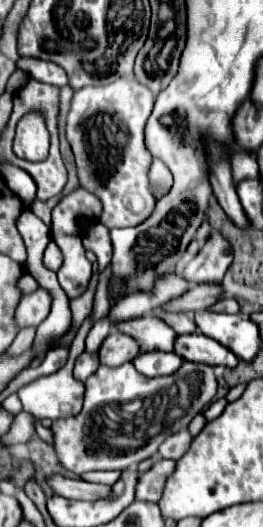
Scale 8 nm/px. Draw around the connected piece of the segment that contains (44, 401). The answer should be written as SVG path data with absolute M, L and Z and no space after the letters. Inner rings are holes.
M90 313L72 341L67 363L65 363L57 373L47 375L47 377L39 377L39 379L35 379L35 381L23 385L23 387L17 391L17 395L19 395L19 399L21 399L21 405L23 405L23 411L31 413L35 419L71 417L71 415L77 415L77 413L81 411L81 401L83 401L83 391L85 391L85 387L83 387L81 381L75 381L75 379L73 379L73 366L76 358L85 350L85 339L91 327Z

